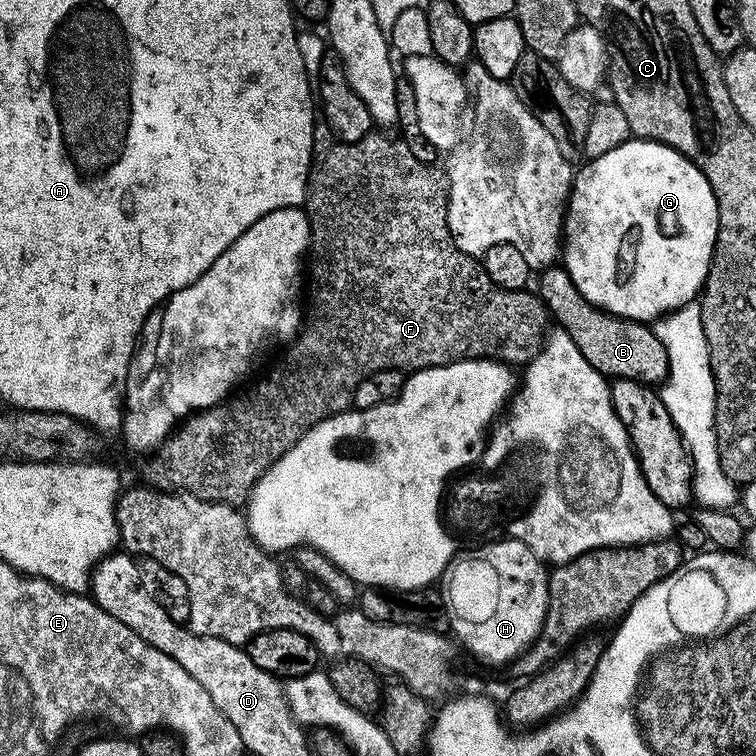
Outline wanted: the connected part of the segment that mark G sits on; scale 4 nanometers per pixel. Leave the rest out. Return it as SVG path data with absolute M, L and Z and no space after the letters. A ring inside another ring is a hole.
M639 138L627 140L622 146L602 154L602 158L588 160L585 165L581 172L579 169L575 173L572 195L568 198L562 229L562 267L570 274L574 286L578 286L582 297L588 299L593 306L611 312L615 316L641 322L655 321L661 316L668 315L675 308L681 308L683 304L693 303L699 297L704 287L704 280L708 277L708 267L716 245L716 199L714 190L702 174L702 170L698 170L698 166L694 166L682 154L678 154L678 150L653 140Z

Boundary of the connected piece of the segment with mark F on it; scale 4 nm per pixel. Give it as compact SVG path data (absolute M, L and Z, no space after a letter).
M373 130L368 133L366 138L362 138L358 142L350 142L349 144L341 144L339 142L333 143L330 154L319 157L315 161L314 167L308 177L308 195L306 197L306 211L308 214L308 225L310 226L310 238L308 243L310 245L310 255L306 260L306 311L302 316L302 327L299 332L296 333L294 337L294 342L289 343L287 347L283 349L284 360L280 360L260 381L257 382L256 388L252 388L249 392L244 392L241 396L233 395L231 399L227 402L221 402L216 405L214 408L205 408L202 412L194 412L191 416L187 417L173 431L171 436L167 436L162 443L155 448L155 450L147 457L148 460L144 465L141 466L140 472L144 475L143 483L145 485L151 486L162 492L185 492L187 496L197 496L203 500L213 500L219 504L231 504L233 506L240 506L247 501L248 497L252 494L252 488L257 484L262 478L262 474L266 474L266 470L274 462L278 462L283 458L287 452L292 449L297 442L299 442L302 437L312 427L314 427L318 422L322 422L327 416L336 416L340 412L349 411L352 395L354 390L358 386L358 382L362 382L362 378L366 378L370 374L374 374L378 370L383 368L398 368L401 370L419 370L421 368L441 368L447 364L457 364L463 360L494 360L497 362L503 362L509 366L527 366L528 363L533 360L533 358L540 353L541 348L544 346L546 339L546 333L550 328L550 313L545 307L545 304L540 299L539 295L533 294L531 296L531 291L521 290L518 292L507 292L505 288L499 288L496 283L491 280L486 274L483 263L475 256L467 256L462 250L458 250L458 246L452 241L452 235L448 229L448 177L446 175L445 169L443 167L437 166L436 164L427 164L426 162L418 162L418 158L414 158L414 154L410 154L410 146L407 144L403 138L395 138L396 140L391 140L388 136L383 136L380 130Z

